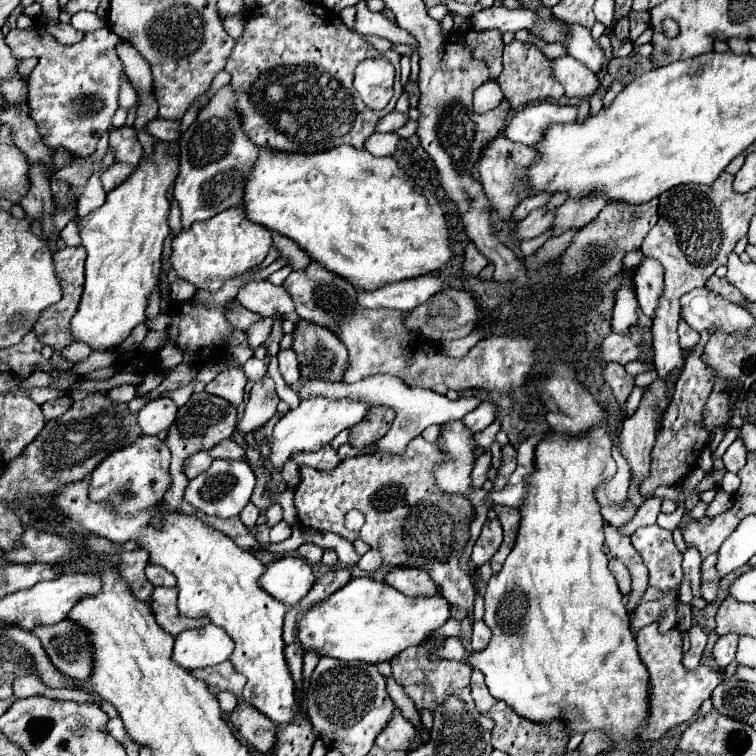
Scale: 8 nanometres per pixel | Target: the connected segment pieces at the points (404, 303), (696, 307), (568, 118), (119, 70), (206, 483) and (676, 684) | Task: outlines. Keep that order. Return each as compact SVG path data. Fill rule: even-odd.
M420 276L420 278L384 284L384 288L376 288L372 292L360 290L356 302L362 308L392 308L400 312L410 312L416 306L424 304L444 286L446 284L440 276Z
M700 288L696 290L698 292L694 298L686 300L686 294L680 298L682 316L694 330L704 332L710 328L720 328L724 332L738 332L738 330L752 328L754 318L746 308L728 302L714 292L700 290ZM704 292L708 292L708 298L702 296Z
M538 102L520 108L504 128L504 136L512 142L520 142L526 146L536 146L548 124L552 122L574 122L576 120L576 106L560 106L552 102Z
M108 26L88 32L80 44L62 46L44 28L12 28L6 44L16 58L36 58L38 64L30 74L30 114L38 124L38 134L52 150L62 146L74 156L90 156L96 142L108 130L118 110L118 90L124 80L124 68L116 54L120 38Z
M214 460L212 466L188 482L184 500L198 508L204 514L218 518L232 518L242 512L242 508L250 502L254 490L254 472L250 470L246 460Z
M654 622L644 626L636 634L638 652L642 662L650 674L650 712L644 728L640 730L640 740L658 740L666 730L684 724L694 718L698 708L704 700L710 698L712 690L724 680L722 668L712 668L708 664L700 664L696 670L688 670L682 664L682 633L678 628L673 628L666 634L659 630L659 624Z

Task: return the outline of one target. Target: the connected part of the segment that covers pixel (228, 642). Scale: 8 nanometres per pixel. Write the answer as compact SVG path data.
M206 624L198 630L186 630L176 636L174 662L184 670L196 670L206 666L216 666L230 658L234 650L232 638L214 624Z

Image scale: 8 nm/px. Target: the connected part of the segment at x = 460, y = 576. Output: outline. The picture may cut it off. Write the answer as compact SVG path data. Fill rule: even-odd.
M418 436L400 456L392 456L390 452L360 454L342 460L332 472L302 466L302 482L294 491L294 505L298 510L298 522L304 522L304 528L334 532L348 542L362 538L370 548L378 546L386 566L424 568L432 580L440 584L446 600L466 610L470 622L474 622L472 580L458 564L464 544L468 542L472 504L460 494L446 494L434 486L430 470L438 462L440 452L436 444ZM352 508L360 510L366 518L360 532L350 532L344 526L344 516Z

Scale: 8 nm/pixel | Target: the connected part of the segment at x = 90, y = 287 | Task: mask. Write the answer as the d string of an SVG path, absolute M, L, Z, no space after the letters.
M156 142L152 160L142 158L134 174L106 196L102 208L80 218L78 232L82 238L82 246L88 252L86 284L84 284L84 294L78 312L70 322L70 330L72 330L72 338L76 342L88 344L90 350L116 348L130 336L136 324L146 322L144 310L148 306L148 298L162 282L162 246L164 246L164 238L170 234L170 226L168 226L170 202L166 198L166 192L174 184L176 174L178 174L178 158L170 158L166 154L166 142Z

